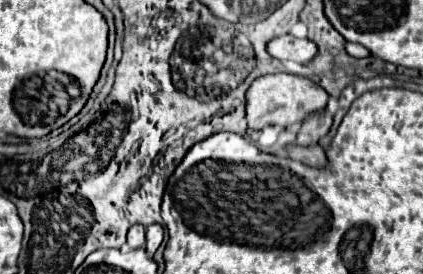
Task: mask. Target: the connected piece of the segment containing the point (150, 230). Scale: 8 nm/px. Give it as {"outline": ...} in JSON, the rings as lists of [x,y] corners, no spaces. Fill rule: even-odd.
{"outline":[[[152,224],[146,228],[146,252],[152,256],[158,246],[162,244],[162,238],[164,238],[164,230],[160,224]]]}

